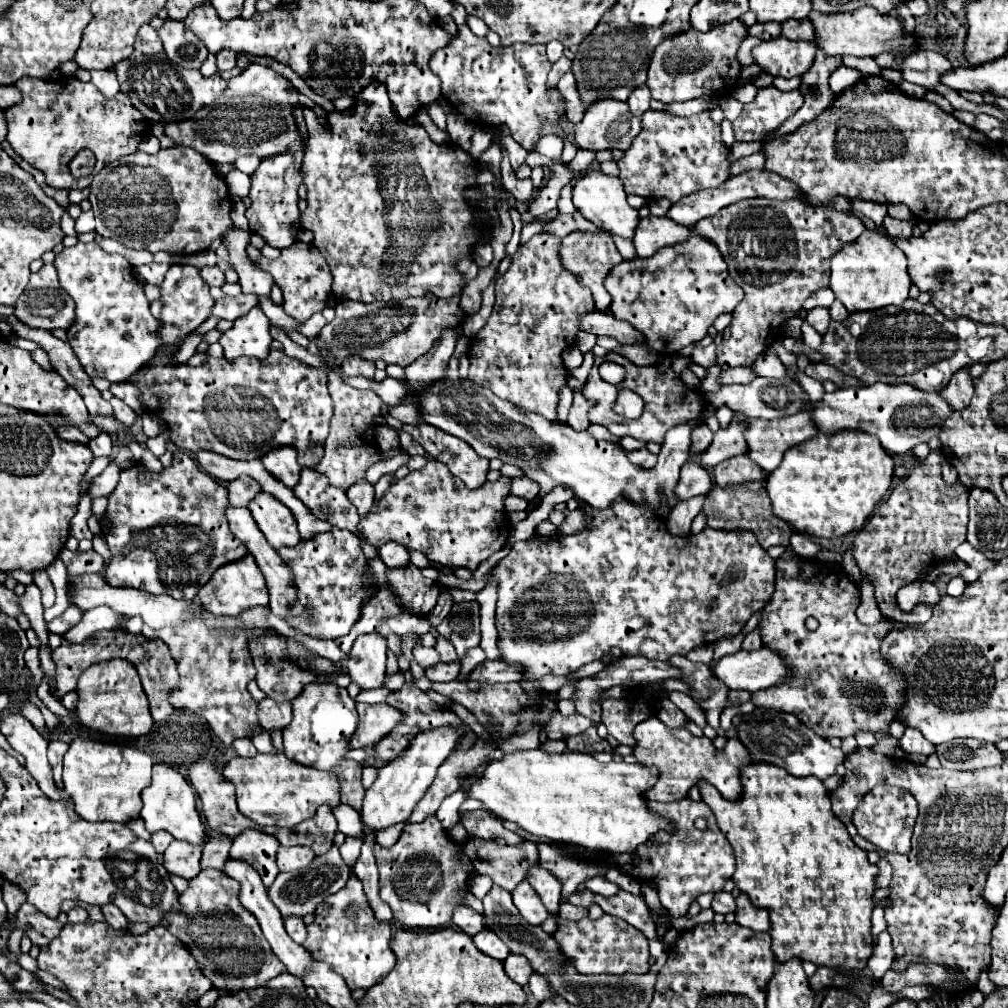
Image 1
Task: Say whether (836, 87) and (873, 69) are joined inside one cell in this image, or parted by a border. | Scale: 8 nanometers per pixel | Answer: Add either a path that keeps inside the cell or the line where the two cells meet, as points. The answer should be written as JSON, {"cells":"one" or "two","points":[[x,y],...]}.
{"cells":"two","points":[[844,65],[847,65],[849,68],[855,70],[859,70],[863,78]]}

